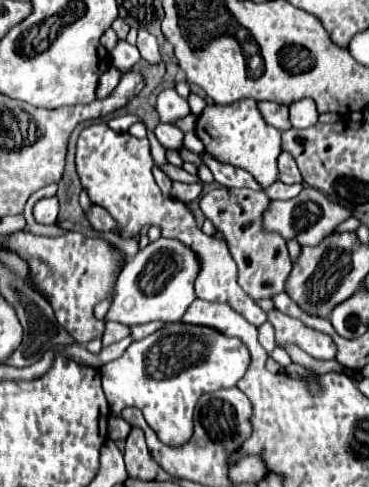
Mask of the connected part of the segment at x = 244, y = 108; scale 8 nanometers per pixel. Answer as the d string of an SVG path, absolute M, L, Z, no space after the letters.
M243 98L227 106L207 106L197 118L195 134L205 144L205 152L209 156L247 170L263 190L279 180L277 158L281 154L281 132L263 120L253 98Z

